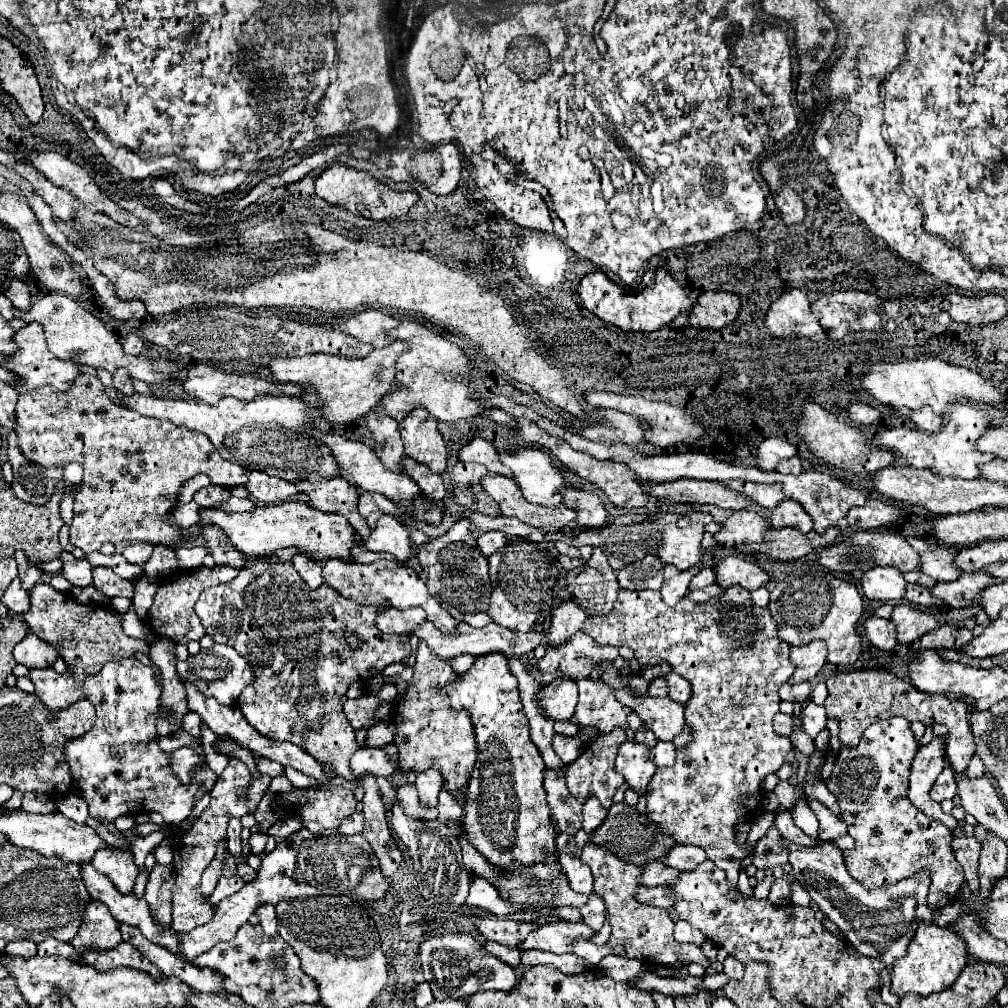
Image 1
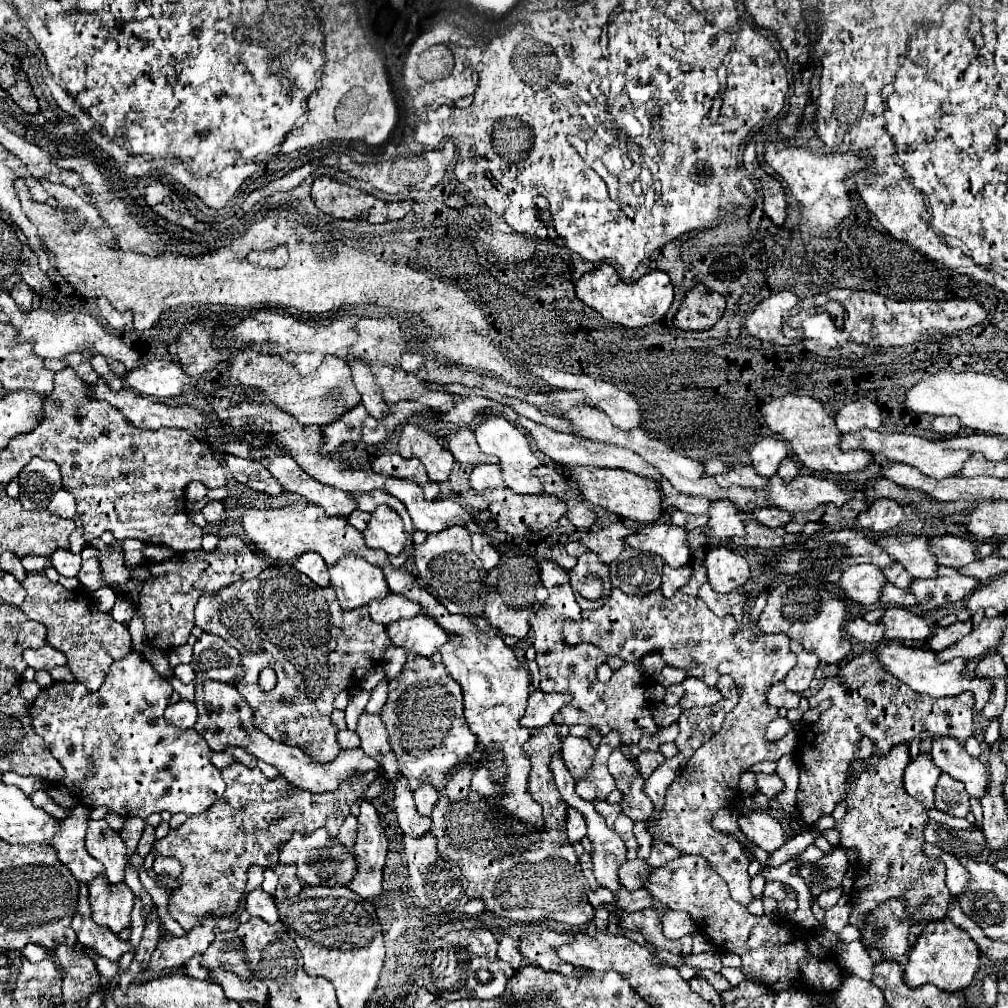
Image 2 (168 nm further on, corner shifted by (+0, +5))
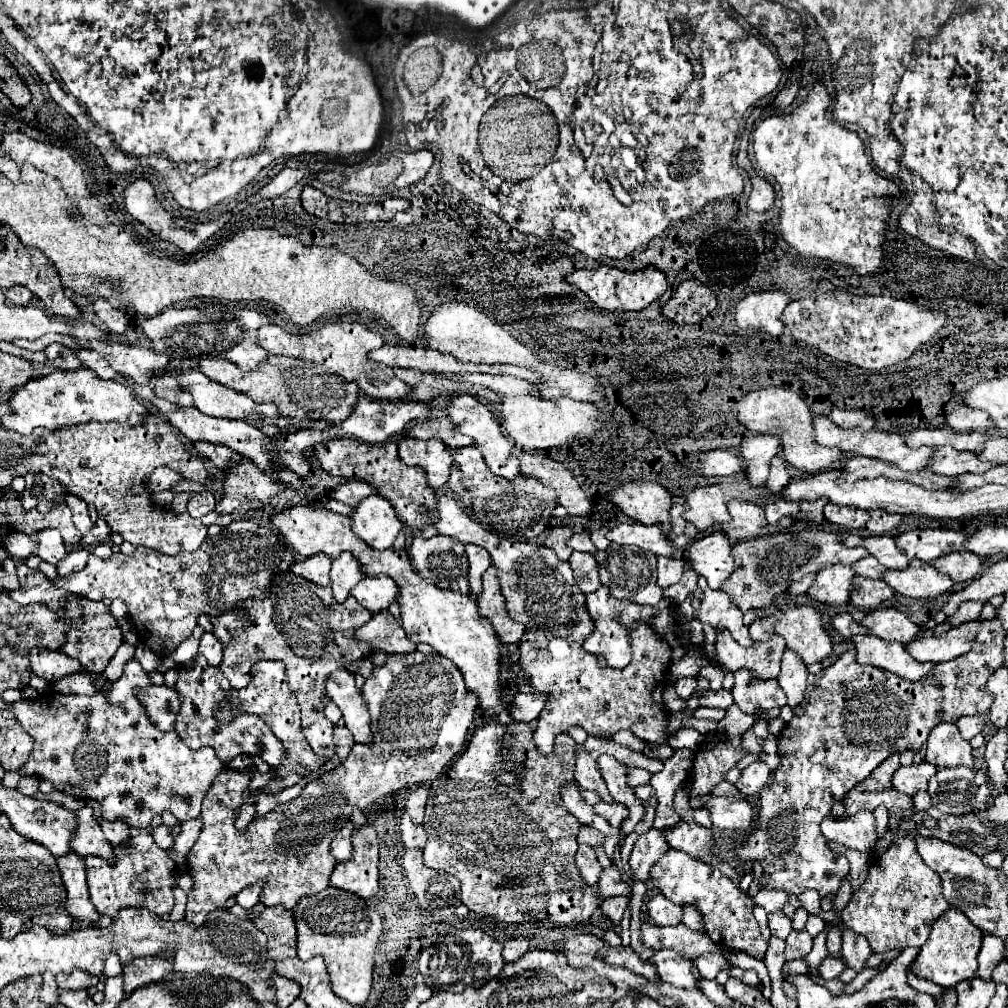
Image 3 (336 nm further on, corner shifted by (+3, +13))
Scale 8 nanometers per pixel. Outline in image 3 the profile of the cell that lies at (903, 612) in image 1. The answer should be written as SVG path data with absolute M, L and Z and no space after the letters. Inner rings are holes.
M878 609L866 613L866 617L860 621L868 629L870 635L876 635L884 641L898 641L908 643L918 637L918 625L914 625L904 613L898 609Z

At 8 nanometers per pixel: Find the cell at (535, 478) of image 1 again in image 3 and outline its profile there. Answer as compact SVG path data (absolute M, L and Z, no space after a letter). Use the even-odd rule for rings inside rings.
M458 395L458 397L450 399L450 403L446 407L446 417L452 421L452 425L462 435L468 435L468 437L474 439L476 447L482 451L482 457L484 457L486 465L492 469L492 473L496 473L500 477L506 477L506 479L516 479L520 475L518 473L520 463L518 463L516 455L512 453L512 443L508 441L508 437L502 431L502 425L498 423L494 413L486 405L482 405L480 401L476 401L470 395Z

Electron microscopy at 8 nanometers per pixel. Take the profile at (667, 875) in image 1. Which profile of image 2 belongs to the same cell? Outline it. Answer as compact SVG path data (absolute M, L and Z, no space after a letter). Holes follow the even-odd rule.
M635 857L633 861L627 861L623 863L623 867L619 869L619 881L621 885L627 889L627 891L637 891L641 889L649 875L651 875L651 865L647 863L647 859L641 859L641 857Z

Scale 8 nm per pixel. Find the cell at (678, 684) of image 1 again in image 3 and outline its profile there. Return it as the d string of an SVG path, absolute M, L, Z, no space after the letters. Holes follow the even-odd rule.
M720 689L720 691L706 691L700 699L698 699L698 703L702 705L702 707L716 707L716 709L728 709L734 701L732 701L732 695L730 695L730 691L726 691L726 689Z

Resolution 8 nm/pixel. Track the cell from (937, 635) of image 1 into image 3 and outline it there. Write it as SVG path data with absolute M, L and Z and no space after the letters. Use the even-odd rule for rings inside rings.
M966 601L958 607L958 611L946 619L946 623L938 625L934 629L934 635L942 635L944 631L950 631L952 625L962 625L962 623L968 623L968 621L980 621L980 613L982 613L982 607L984 603L976 603L976 601Z

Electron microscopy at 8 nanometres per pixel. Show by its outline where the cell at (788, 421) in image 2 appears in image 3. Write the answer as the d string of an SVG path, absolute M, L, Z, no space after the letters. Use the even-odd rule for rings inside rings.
M768 387L768 389L752 391L752 393L744 395L736 407L736 419L748 431L762 433L762 435L776 435L782 445L784 461L808 475L826 471L830 465L834 465L836 461L840 461L844 457L842 451L838 451L838 449L818 447L814 443L814 431L810 431L812 417L814 417L814 413L808 409L808 403L804 403L796 391L784 389L784 387Z

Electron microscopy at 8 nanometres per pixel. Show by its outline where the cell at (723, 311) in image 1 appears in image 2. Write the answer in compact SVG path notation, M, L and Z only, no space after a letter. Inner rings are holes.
M697 285L687 293L685 301L681 303L675 315L675 325L691 331L711 329L723 317L723 313L725 297L721 293L709 291L705 285Z

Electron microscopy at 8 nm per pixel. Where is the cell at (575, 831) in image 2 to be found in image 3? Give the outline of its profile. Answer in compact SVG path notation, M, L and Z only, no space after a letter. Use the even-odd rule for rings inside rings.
M580 827L580 833L578 833L578 843L584 843L588 847L604 847L604 835L598 833L596 829L592 827Z

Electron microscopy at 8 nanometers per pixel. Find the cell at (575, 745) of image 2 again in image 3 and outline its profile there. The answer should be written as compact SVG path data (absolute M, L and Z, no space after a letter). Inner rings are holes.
M578 745L578 751L576 751L576 773L574 773L574 777L576 777L576 783L582 789L598 793L598 797L604 803L612 803L612 797L606 791L606 785L602 783L602 775L598 771L598 763L586 753L586 749L582 745Z

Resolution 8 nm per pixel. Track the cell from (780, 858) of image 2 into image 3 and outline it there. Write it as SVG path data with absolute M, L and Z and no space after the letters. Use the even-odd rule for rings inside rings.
M858 811L850 819L826 817L822 821L822 833L826 839L856 851L870 851L878 839L872 811Z

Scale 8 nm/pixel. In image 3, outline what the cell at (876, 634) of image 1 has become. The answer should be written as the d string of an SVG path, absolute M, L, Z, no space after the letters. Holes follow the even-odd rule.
M840 613L840 615L836 615L834 621L832 621L832 627L834 627L844 639L852 639L854 635L866 633L864 627L860 627L858 623L854 623L854 619L850 617L850 613Z

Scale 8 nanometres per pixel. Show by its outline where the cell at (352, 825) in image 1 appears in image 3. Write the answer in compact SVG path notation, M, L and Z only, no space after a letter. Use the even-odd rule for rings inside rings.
M346 823L338 831L336 839L332 841L330 853L336 859L336 863L344 863L344 861L350 861L352 859L352 831L354 831L352 829L352 823Z

